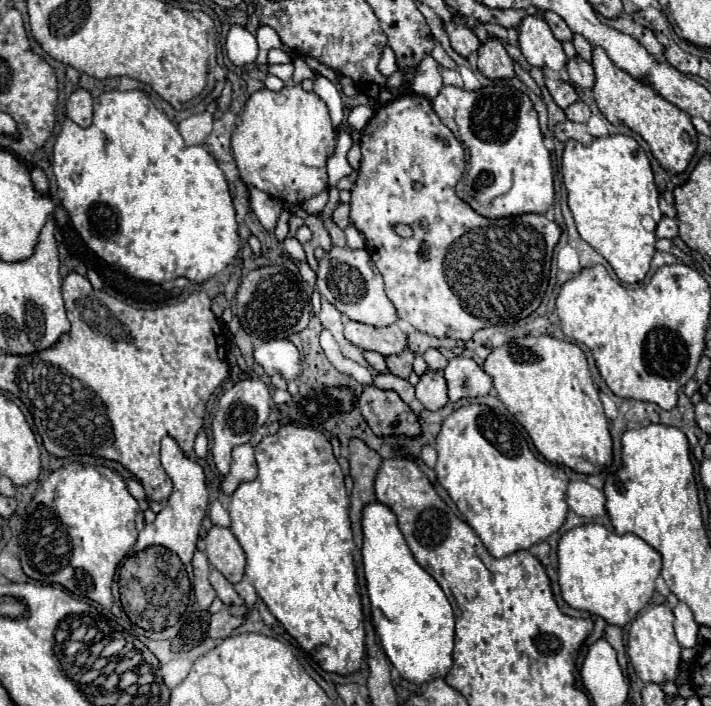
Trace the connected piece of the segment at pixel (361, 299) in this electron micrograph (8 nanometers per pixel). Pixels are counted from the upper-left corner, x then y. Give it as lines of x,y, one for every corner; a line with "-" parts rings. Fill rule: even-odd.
332,246
332,250
324,252
324,256
316,262
318,262
316,290
332,306
336,306
338,312
346,314
350,320
370,324
370,326
390,326
398,320
394,304
384,294
384,280
380,272
376,272
376,266
372,264
370,254
366,250

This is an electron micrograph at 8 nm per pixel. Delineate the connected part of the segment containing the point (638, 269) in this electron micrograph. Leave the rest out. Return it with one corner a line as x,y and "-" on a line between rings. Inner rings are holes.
622,134
596,138
590,146
582,146
576,140
568,140
562,156
562,176
568,190
568,206
576,220
578,234
610,262
622,282
636,284
644,280
650,270
652,256
656,252
655,231
662,212
658,208
658,188
654,184
654,172
642,146
632,136

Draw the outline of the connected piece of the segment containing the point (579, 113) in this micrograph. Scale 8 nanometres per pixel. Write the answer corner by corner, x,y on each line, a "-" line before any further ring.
582,100
570,104
564,112
566,112
568,120
572,120
572,122
582,122
582,124
584,124
584,122
588,122
588,118
590,118
590,108
588,108

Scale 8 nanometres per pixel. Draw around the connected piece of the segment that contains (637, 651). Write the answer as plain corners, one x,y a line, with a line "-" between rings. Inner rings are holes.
664,603
644,607
633,620
628,632
628,658
642,682
664,684
678,676
680,668
680,644
674,636
674,614

